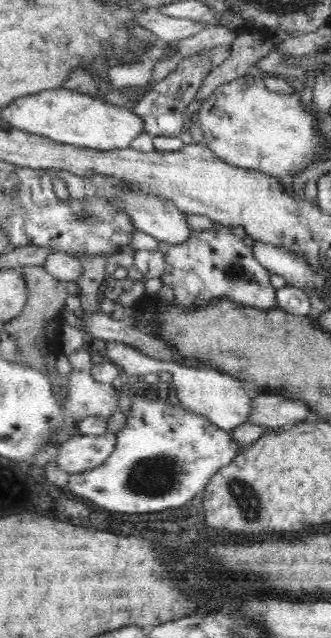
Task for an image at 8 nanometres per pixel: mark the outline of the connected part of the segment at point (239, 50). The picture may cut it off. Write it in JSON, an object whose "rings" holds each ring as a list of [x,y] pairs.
{"rings":[[[257,32],[238,33],[232,42],[230,57],[218,67],[212,67],[196,92],[195,100],[203,101],[220,85],[242,77],[249,67],[267,56],[270,49],[267,35]]]}

